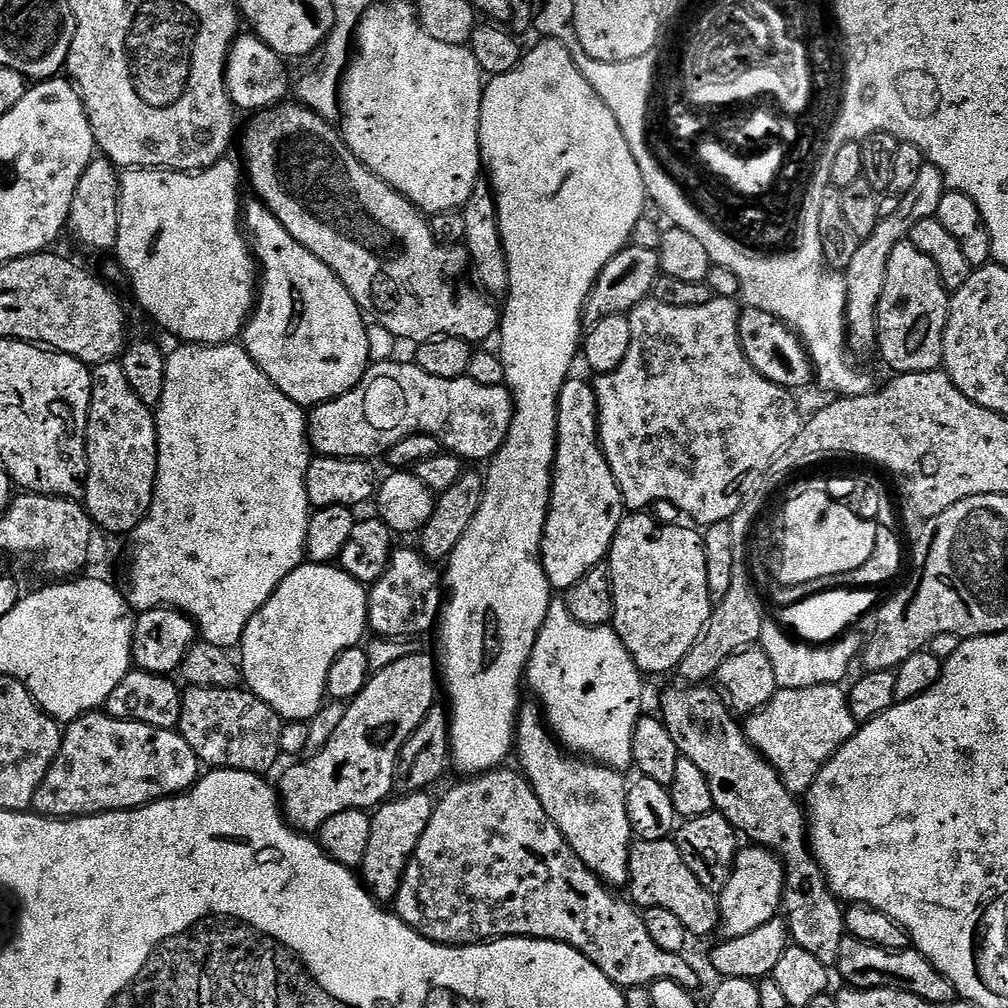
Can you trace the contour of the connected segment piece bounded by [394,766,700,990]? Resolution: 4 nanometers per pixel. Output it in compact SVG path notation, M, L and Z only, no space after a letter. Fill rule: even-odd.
M501 766L492 769L491 772L482 772L477 776L461 779L461 784L454 785L441 800L435 801L430 826L426 826L426 834L422 834L422 842L418 842L414 854L408 857L408 865L394 901L396 915L410 927L421 932L423 936L433 940L435 944L455 944L457 946L479 944L489 940L498 940L505 936L526 936L533 940L557 940L559 944L569 944L574 950L581 952L587 960L594 962L594 966L598 966L598 970L602 970L602 974L606 974L606 978L610 978L610 982L621 990L643 984L651 986L655 980L673 980L687 988L699 989L700 976L683 960L685 957L679 952L662 950L662 946L654 943L654 938L650 938L650 934L646 930L646 922L638 911L637 905L627 899L624 901L620 896L615 896L612 893L615 891L599 876L595 876L582 862L582 858L578 858L578 854L574 854L574 850L566 842L562 830L558 830L558 826L550 818L550 814L546 814L546 810L542 810L542 802L538 802L536 791L532 789L532 785L519 771L516 772L511 772L508 766Z

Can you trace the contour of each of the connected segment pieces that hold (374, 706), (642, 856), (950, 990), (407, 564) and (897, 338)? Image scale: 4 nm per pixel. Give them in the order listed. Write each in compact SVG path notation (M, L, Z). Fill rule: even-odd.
M420 650L373 671L368 685L348 704L346 718L323 750L304 758L308 760L289 763L292 765L281 774L278 795L288 823L305 834L316 834L326 818L334 818L342 810L372 810L389 799L402 746L437 703L436 688L438 692L437 661Z
M637 839L630 850L628 884L632 888L631 899L641 909L661 908L670 910L682 921L682 926L693 936L708 936L720 927L720 902L717 893L711 892L686 866L675 839Z
M845 935L842 942L842 950L838 950L838 958L834 965L835 971L840 971L845 985L854 988L883 988L886 981L905 992L912 992L918 998L922 998L933 1004L948 1004L957 999L954 986L950 978L946 978L933 966L921 952L915 948L904 948L900 952L888 952L885 948L879 948L873 944Z
M397 547L390 558L390 566L382 578L371 585L368 594L368 623L371 631L380 638L417 638L423 632L437 627L442 607L442 572L433 561L420 552L419 547Z
M907 239L894 246L890 262L886 262L886 286L882 286L876 331L878 356L893 368L893 373L934 372L943 365L949 299L938 266L918 246Z

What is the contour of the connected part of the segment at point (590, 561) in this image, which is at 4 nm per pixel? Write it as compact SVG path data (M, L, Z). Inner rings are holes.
M565 380L558 394L556 465L552 468L552 497L544 527L540 560L553 589L572 588L594 566L605 563L618 526L624 520L624 499L600 445L600 411L596 389L584 380Z

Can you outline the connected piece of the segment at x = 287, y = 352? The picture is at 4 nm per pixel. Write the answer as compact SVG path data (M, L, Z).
M259 199L245 203L242 208L242 224L246 229L250 247L262 269L258 280L258 299L254 311L244 326L242 347L295 404L315 406L346 394L362 379L370 367L368 360L368 328L364 325L365 313L354 302L350 290L310 250L288 233L288 228L265 208Z

